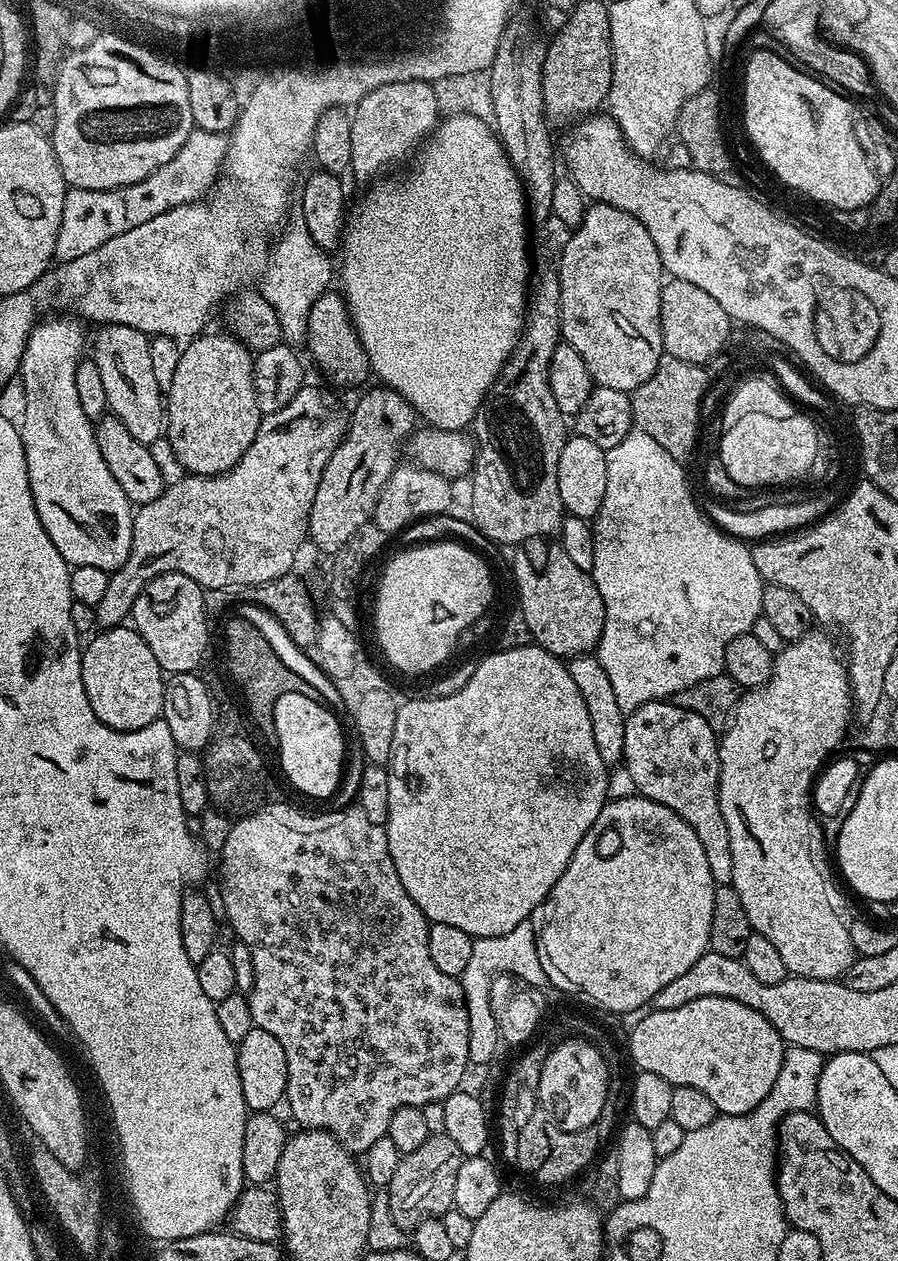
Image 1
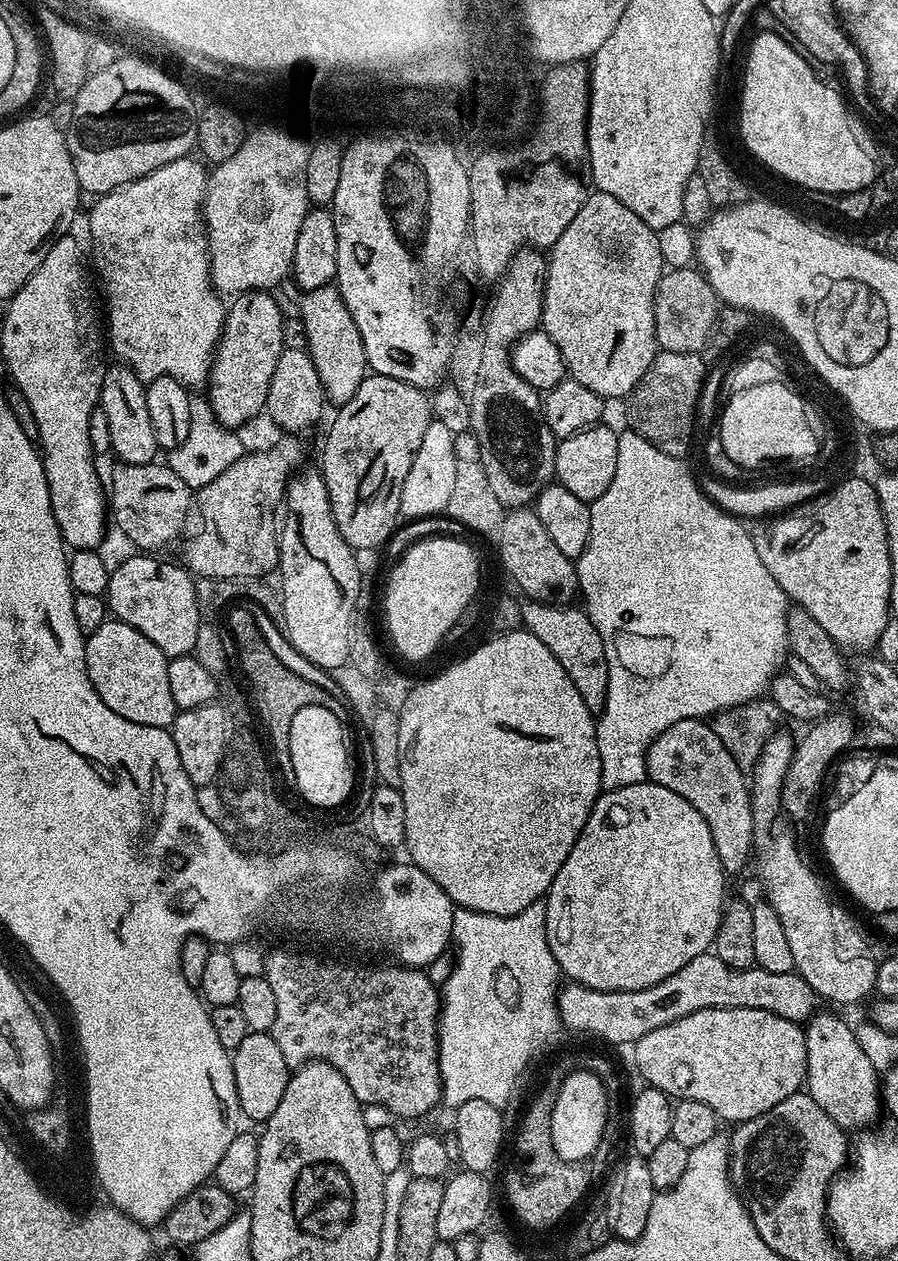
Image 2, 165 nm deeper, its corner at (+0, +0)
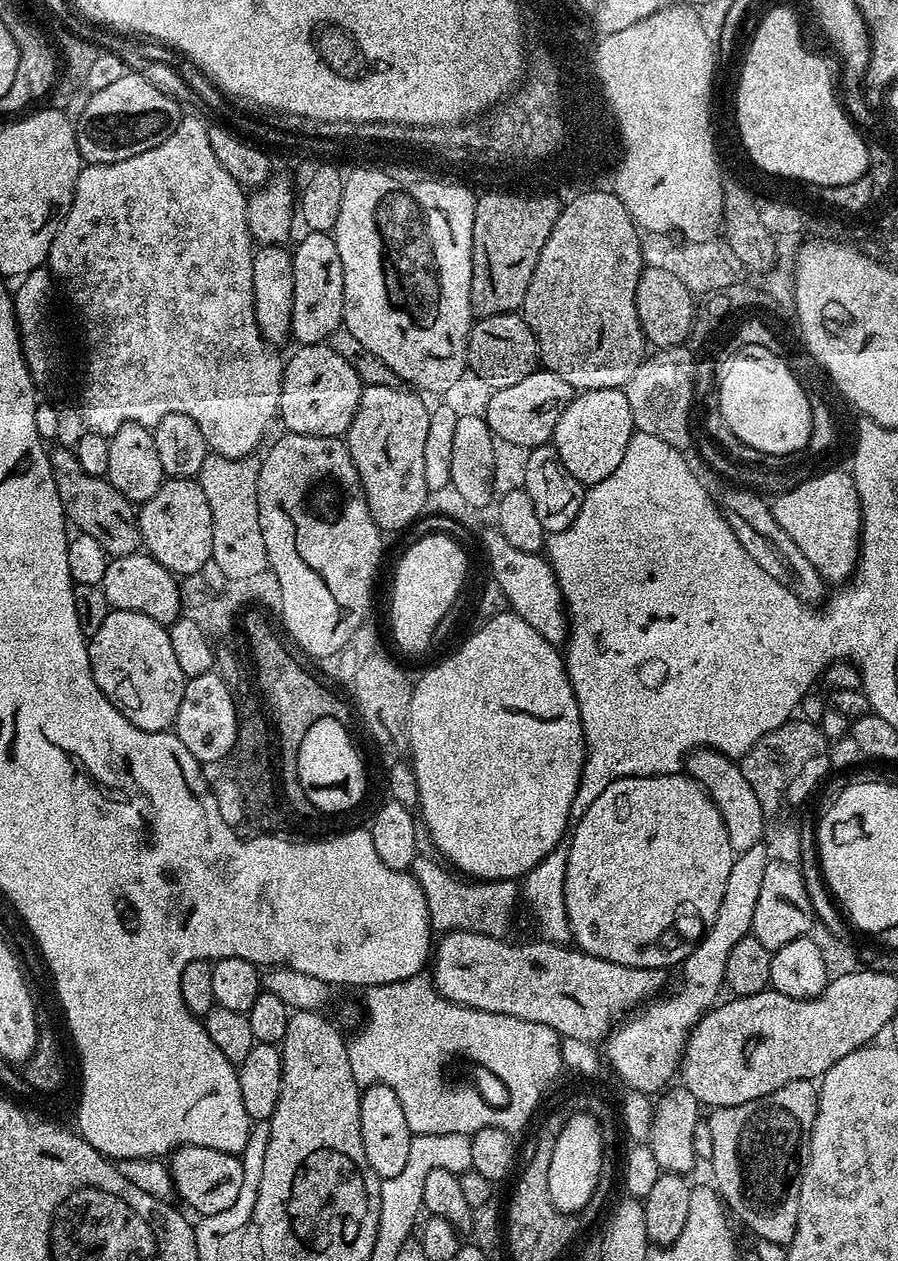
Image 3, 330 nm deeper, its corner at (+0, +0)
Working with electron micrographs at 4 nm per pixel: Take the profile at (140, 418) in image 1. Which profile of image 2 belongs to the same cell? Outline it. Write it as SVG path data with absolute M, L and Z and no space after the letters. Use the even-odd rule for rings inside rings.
M123 362L104 369L104 381L98 407L110 422L111 455L121 464L151 464L157 459L158 449L154 438L154 425L150 423L150 410L146 406L146 384L132 373Z

